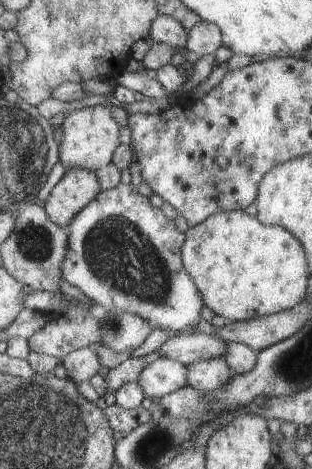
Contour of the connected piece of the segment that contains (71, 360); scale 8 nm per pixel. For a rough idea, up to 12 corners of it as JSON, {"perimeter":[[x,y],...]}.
{"perimeter":[[89,347],[63,357],[67,379],[77,384],[98,373],[100,358]]}

